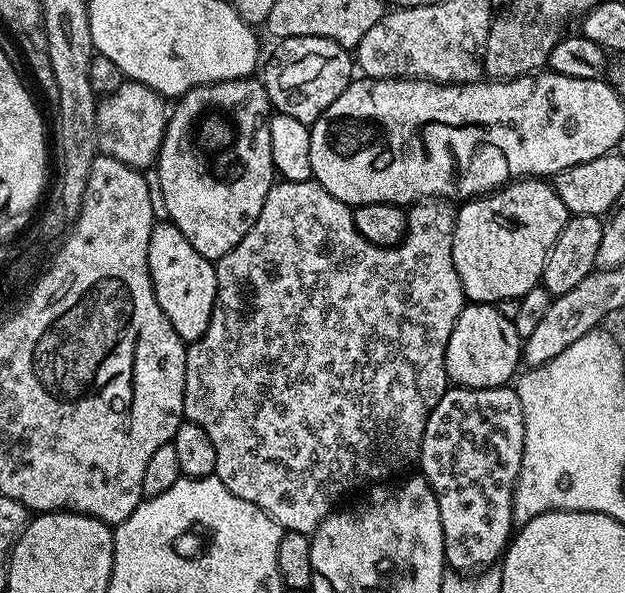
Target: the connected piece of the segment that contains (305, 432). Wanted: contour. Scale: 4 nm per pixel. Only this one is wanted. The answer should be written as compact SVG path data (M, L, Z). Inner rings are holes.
M281 179L273 183L270 194L266 194L266 202L262 202L262 214L258 214L254 226L244 235L242 242L238 242L230 254L215 261L216 301L210 326L206 326L206 334L202 334L200 340L187 345L184 414L191 423L202 426L202 430L210 434L210 442L214 442L216 451L214 474L224 483L226 490L238 498L246 498L246 502L275 518L281 529L311 534L327 518L328 513L337 507L336 500L342 499L347 492L363 484L372 486L387 481L395 477L392 476L395 472L411 464L413 467L420 458L426 422L434 406L438 406L450 387L444 365L446 346L450 342L454 322L458 322L458 314L466 303L458 270L454 270L452 253L457 209L453 201L431 196L417 200L414 211L408 217L408 232L395 249L379 248L358 234L352 217L353 209L334 198L334 194L330 194L321 184L313 179Z

